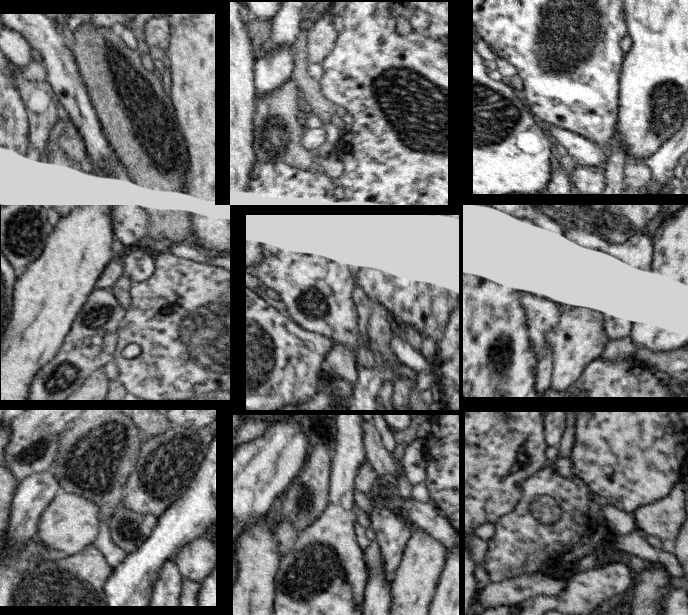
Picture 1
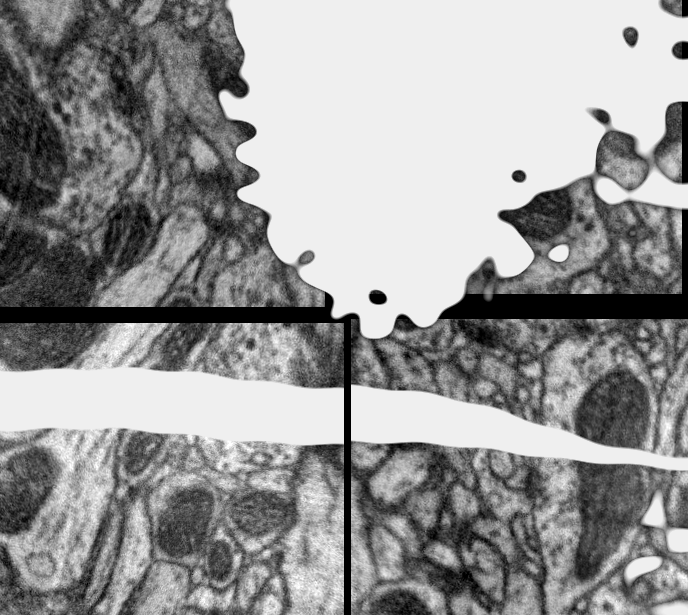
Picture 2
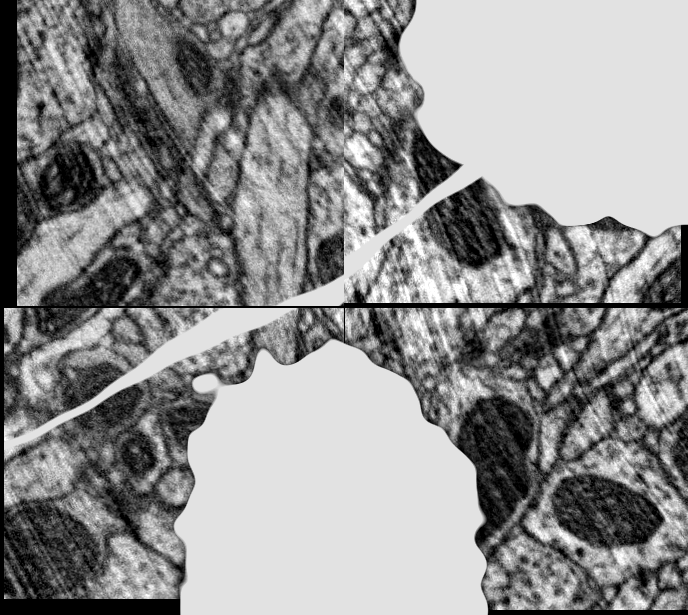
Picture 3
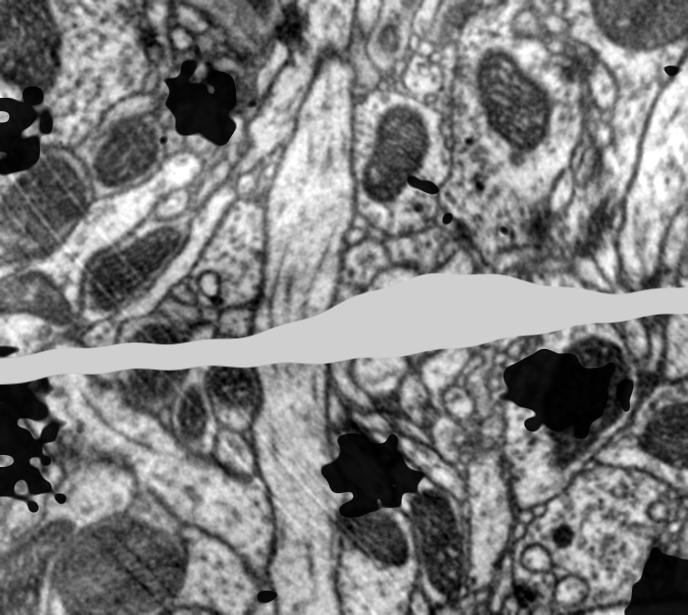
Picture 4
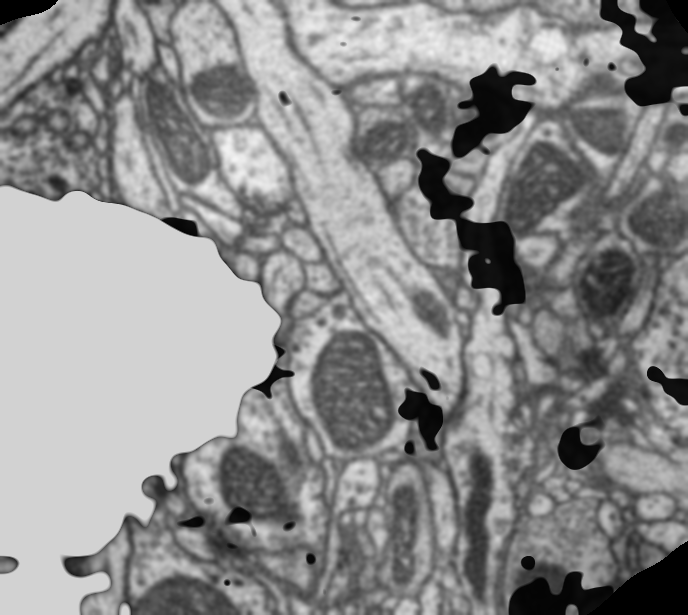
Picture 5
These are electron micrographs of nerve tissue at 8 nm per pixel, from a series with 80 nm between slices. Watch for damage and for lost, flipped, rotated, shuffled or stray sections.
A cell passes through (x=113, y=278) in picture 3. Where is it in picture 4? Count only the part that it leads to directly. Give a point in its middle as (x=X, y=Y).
(x=121, y=274)

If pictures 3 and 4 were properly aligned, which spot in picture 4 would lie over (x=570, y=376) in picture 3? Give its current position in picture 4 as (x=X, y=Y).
(x=627, y=264)

